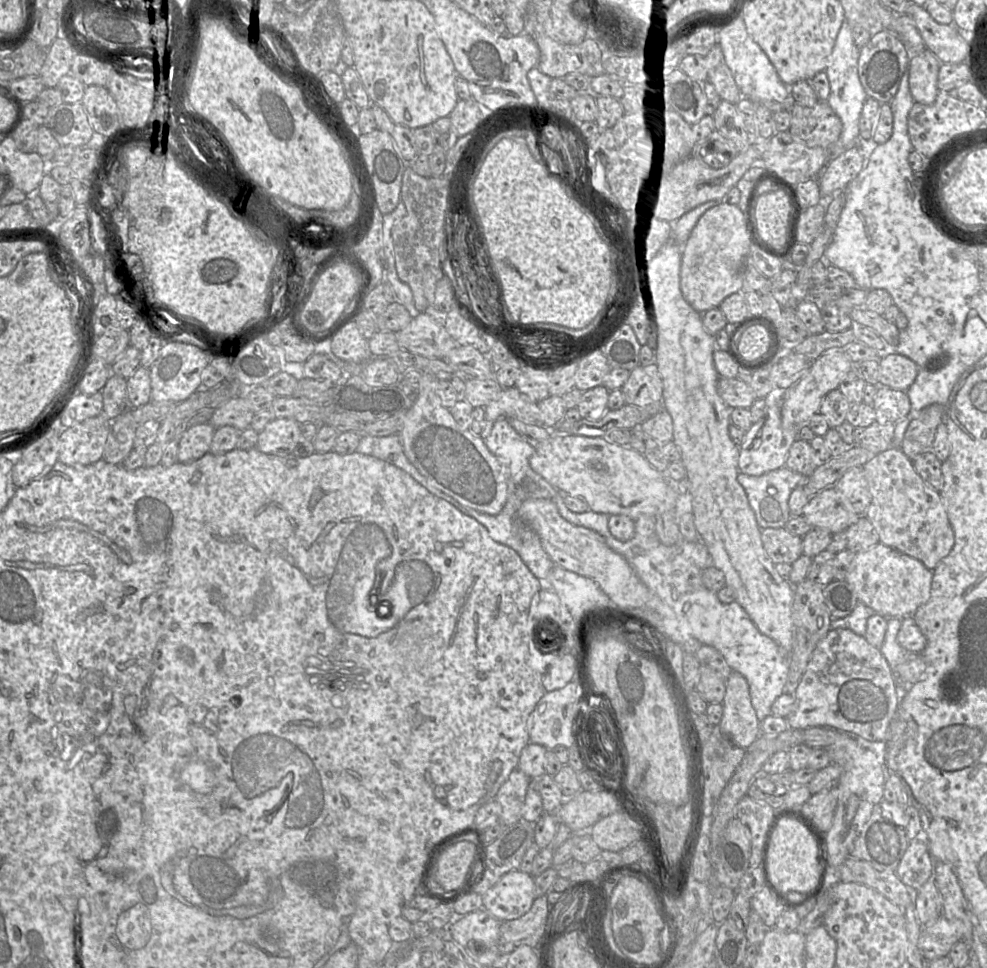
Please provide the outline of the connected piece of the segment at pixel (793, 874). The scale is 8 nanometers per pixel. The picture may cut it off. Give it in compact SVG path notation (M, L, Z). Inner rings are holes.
M783 818L773 832L765 853L765 869L768 880L788 895L797 892L815 895L826 885L822 843L810 829L793 818Z

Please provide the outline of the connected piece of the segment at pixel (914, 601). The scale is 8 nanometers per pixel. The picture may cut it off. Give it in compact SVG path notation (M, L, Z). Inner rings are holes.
M878 543L855 554L845 581L851 586L860 603L869 607L873 613L888 619L913 616L929 600L932 578L933 571L919 560Z

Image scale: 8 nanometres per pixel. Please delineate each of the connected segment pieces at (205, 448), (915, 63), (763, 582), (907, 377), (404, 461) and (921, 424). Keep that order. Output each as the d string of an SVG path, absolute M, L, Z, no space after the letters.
M210 423L190 426L178 443L178 462L192 462L210 452L215 429Z
M927 49L909 61L909 87L915 102L931 105L936 101L941 64L939 59Z
M674 240L668 243L658 252L648 268L649 291L652 294L652 305L657 326L654 363L658 368L663 384L661 401L664 405L664 411L668 412L672 418L672 441L680 449L681 461L687 471L694 525L701 542L704 543L710 554L711 565L724 573L725 586L733 589L735 601L745 610L757 629L773 639L784 650L788 660L788 653L792 649L792 604L795 585L777 573L775 564L763 546L762 529L757 523L745 490L737 480L739 475L739 446L733 442L729 435L731 408L725 404L717 391L719 376L713 361L716 340L704 328L702 314L692 308L681 292L682 246L683 244Z
M894 352L879 359L878 385L906 391L915 381L918 367L910 358Z
M398 434L385 437L362 436L356 452L390 463L406 473L411 473L411 466L417 468L405 455Z
M932 404L919 411L917 418L909 423L899 448L913 459L924 452L930 452L936 430L944 420L944 406Z

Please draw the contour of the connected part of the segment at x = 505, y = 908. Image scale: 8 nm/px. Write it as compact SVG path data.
M519 869L504 874L483 895L483 908L500 922L526 914L536 899L534 877Z

